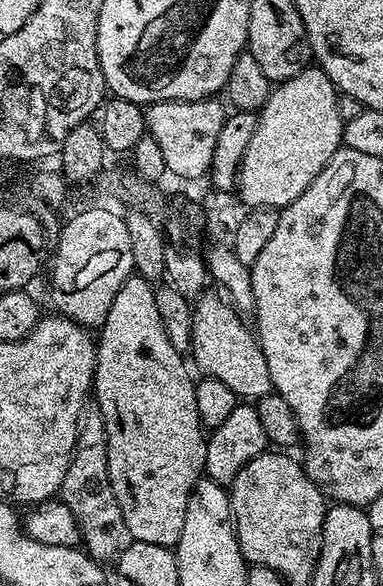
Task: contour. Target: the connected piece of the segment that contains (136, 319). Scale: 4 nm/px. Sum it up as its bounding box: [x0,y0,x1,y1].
[94,274,206,548]

